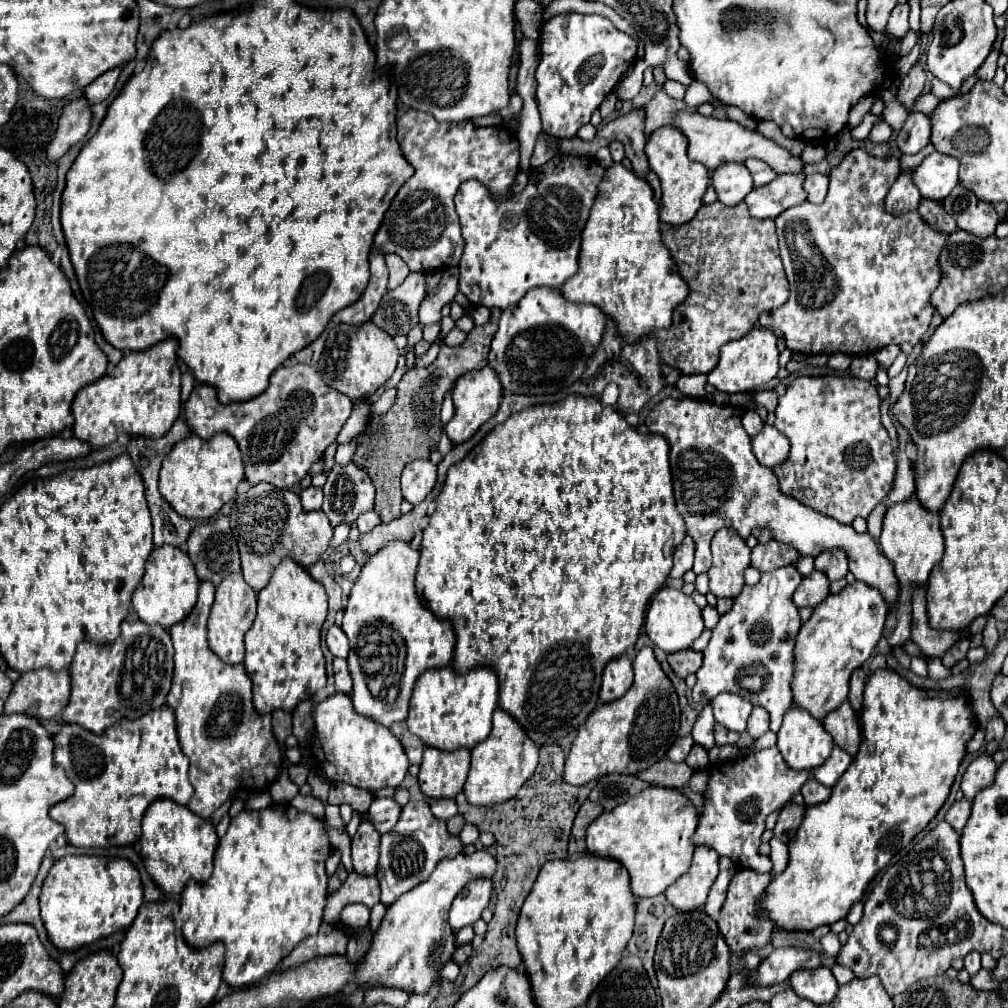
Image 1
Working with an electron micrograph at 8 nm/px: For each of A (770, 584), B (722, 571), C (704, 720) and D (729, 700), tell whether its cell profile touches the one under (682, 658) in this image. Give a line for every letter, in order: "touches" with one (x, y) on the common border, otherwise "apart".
A: touches (701, 663)
B: apart
C: apart
D: apart

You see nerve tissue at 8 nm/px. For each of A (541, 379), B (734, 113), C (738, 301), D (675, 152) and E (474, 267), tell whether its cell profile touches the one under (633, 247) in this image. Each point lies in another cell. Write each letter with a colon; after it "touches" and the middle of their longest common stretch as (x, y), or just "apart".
A: touches (584, 302)
B: apart
C: touches (680, 277)
D: touches (659, 213)
E: touches (582, 230)

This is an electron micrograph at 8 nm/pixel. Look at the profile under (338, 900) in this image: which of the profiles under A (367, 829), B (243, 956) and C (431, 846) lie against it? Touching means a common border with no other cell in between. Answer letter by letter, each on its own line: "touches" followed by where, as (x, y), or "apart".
A: touches (362, 874)
B: touches (324, 908)
C: touches (380, 886)

